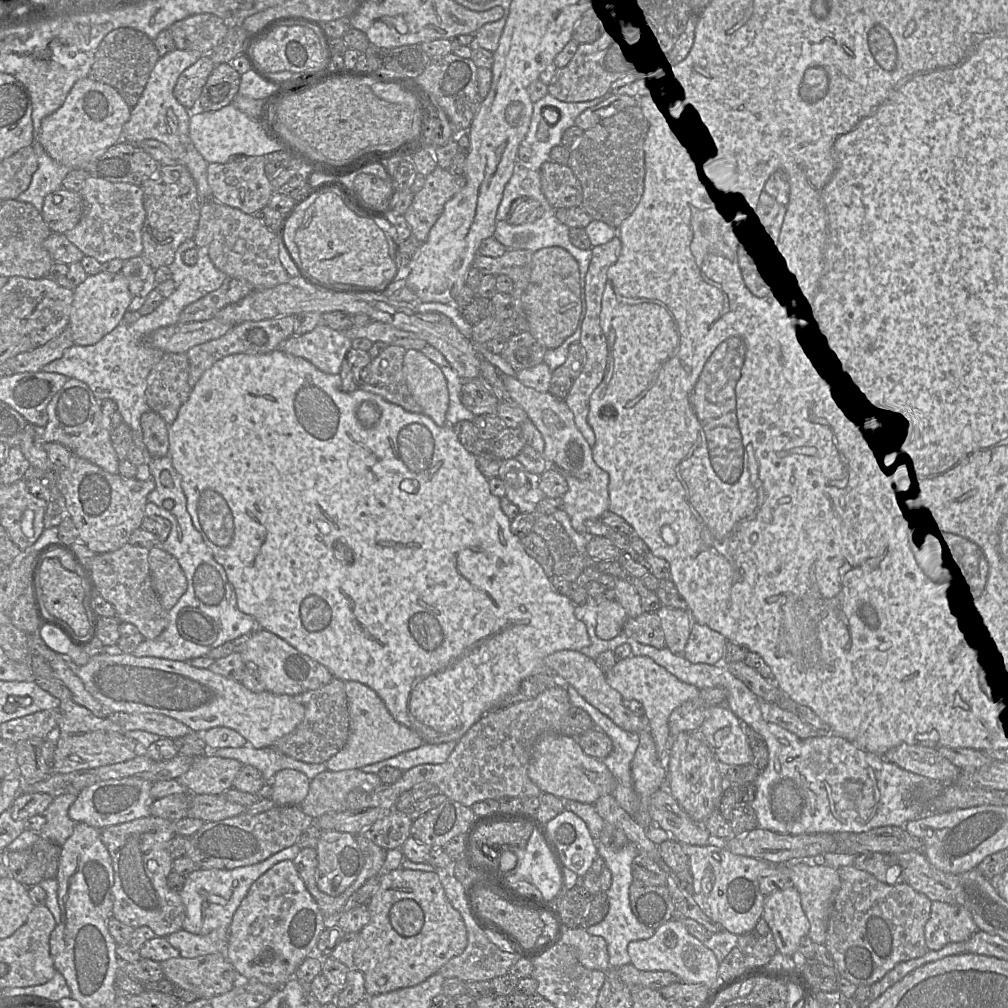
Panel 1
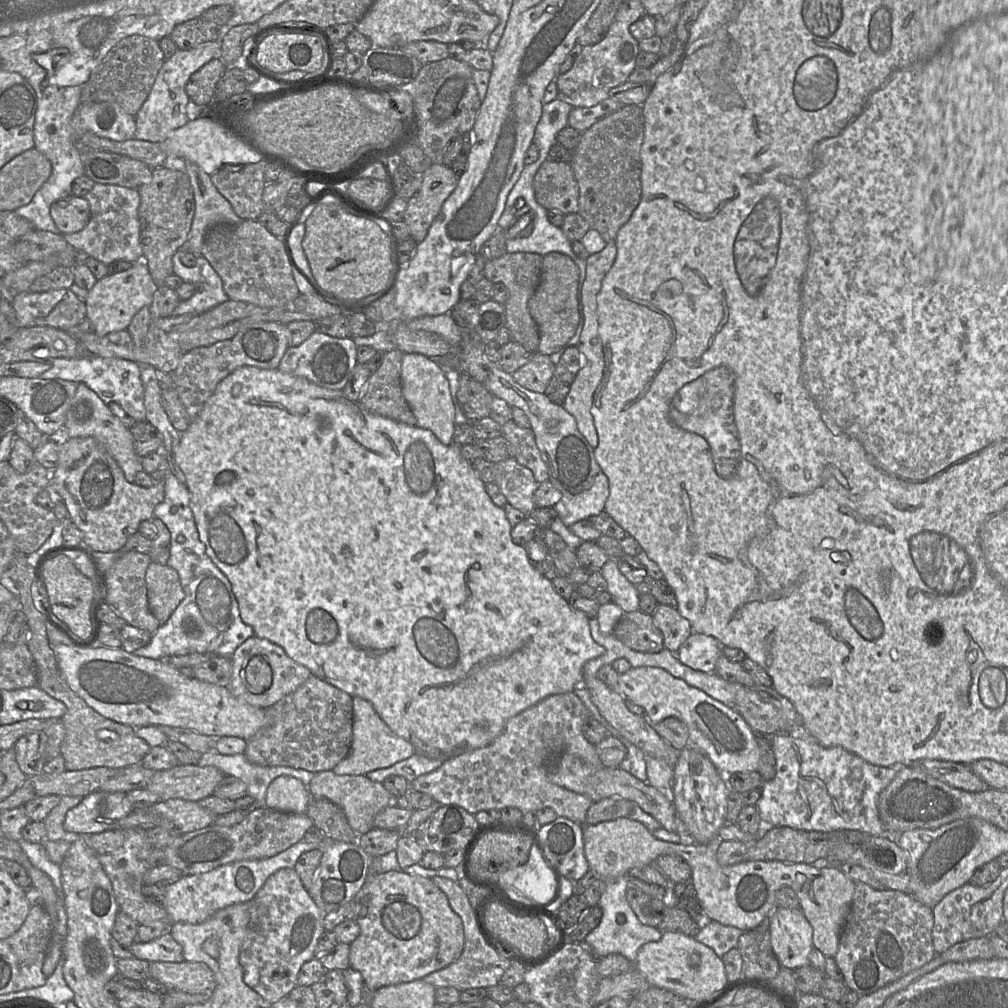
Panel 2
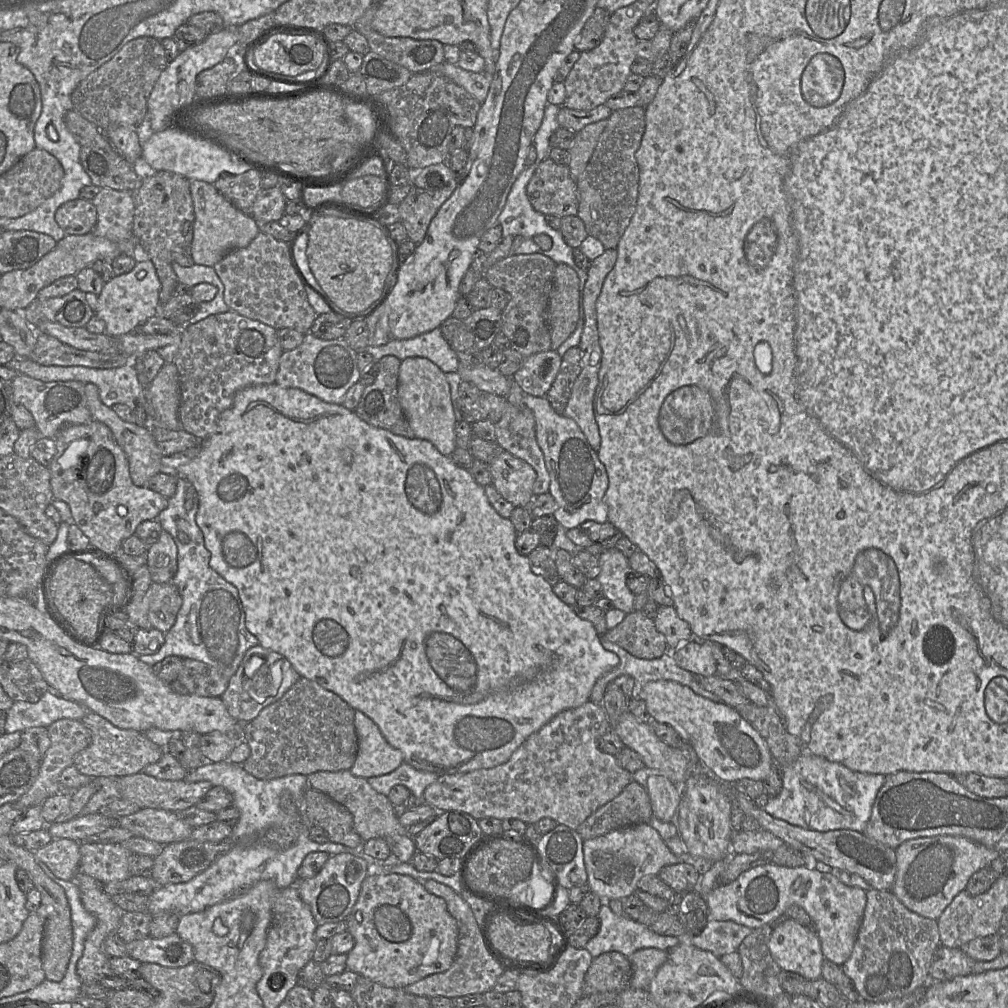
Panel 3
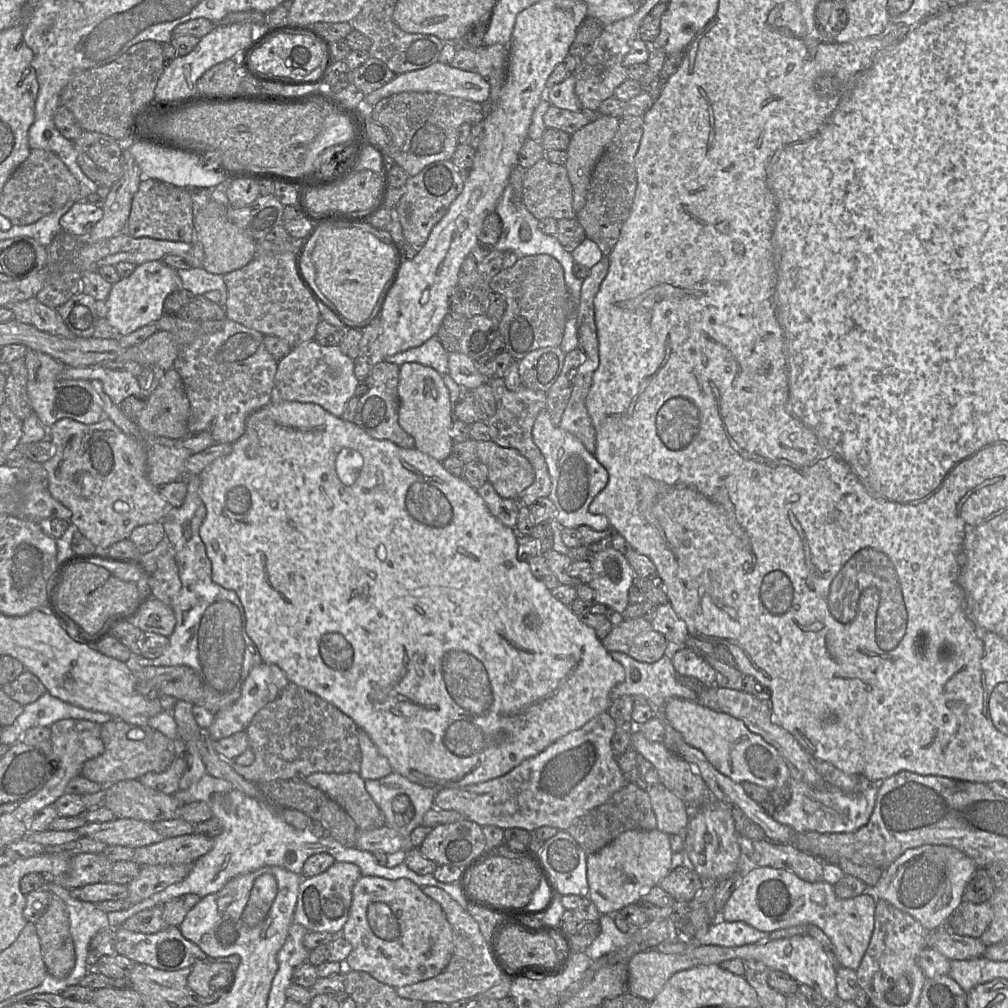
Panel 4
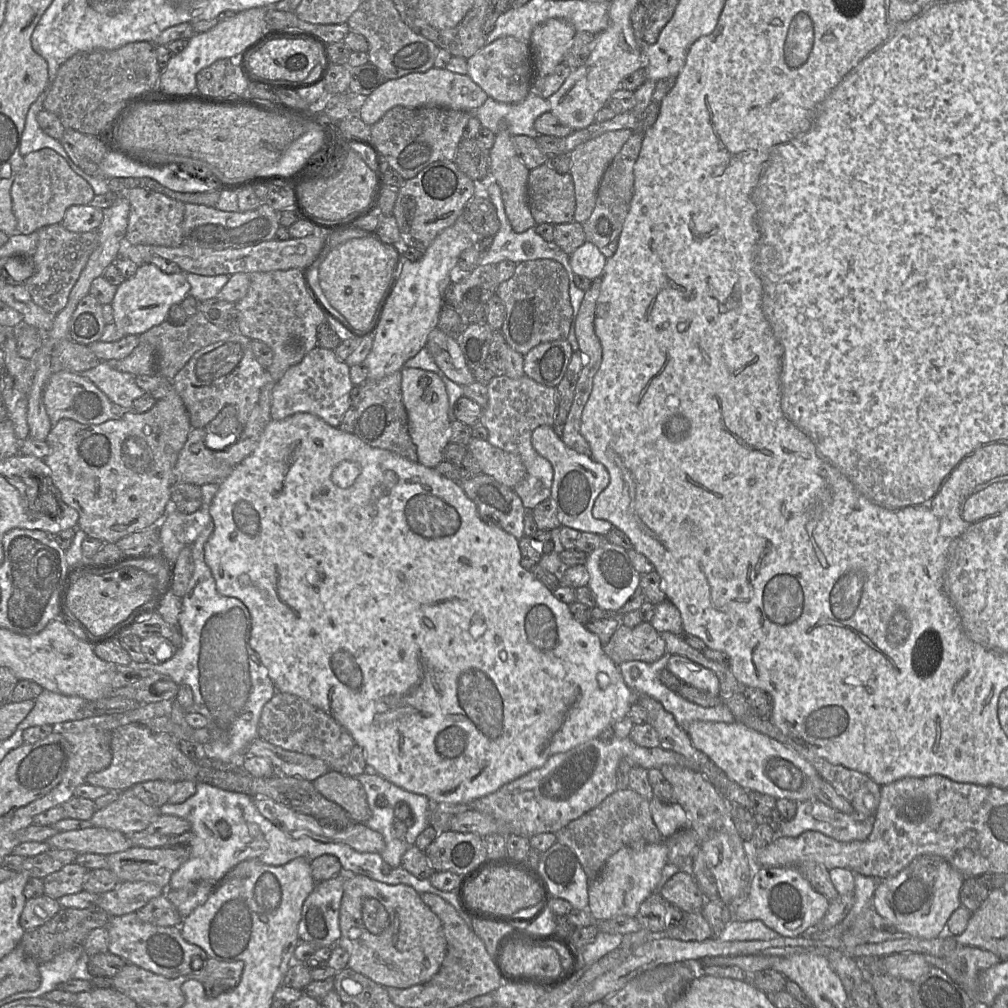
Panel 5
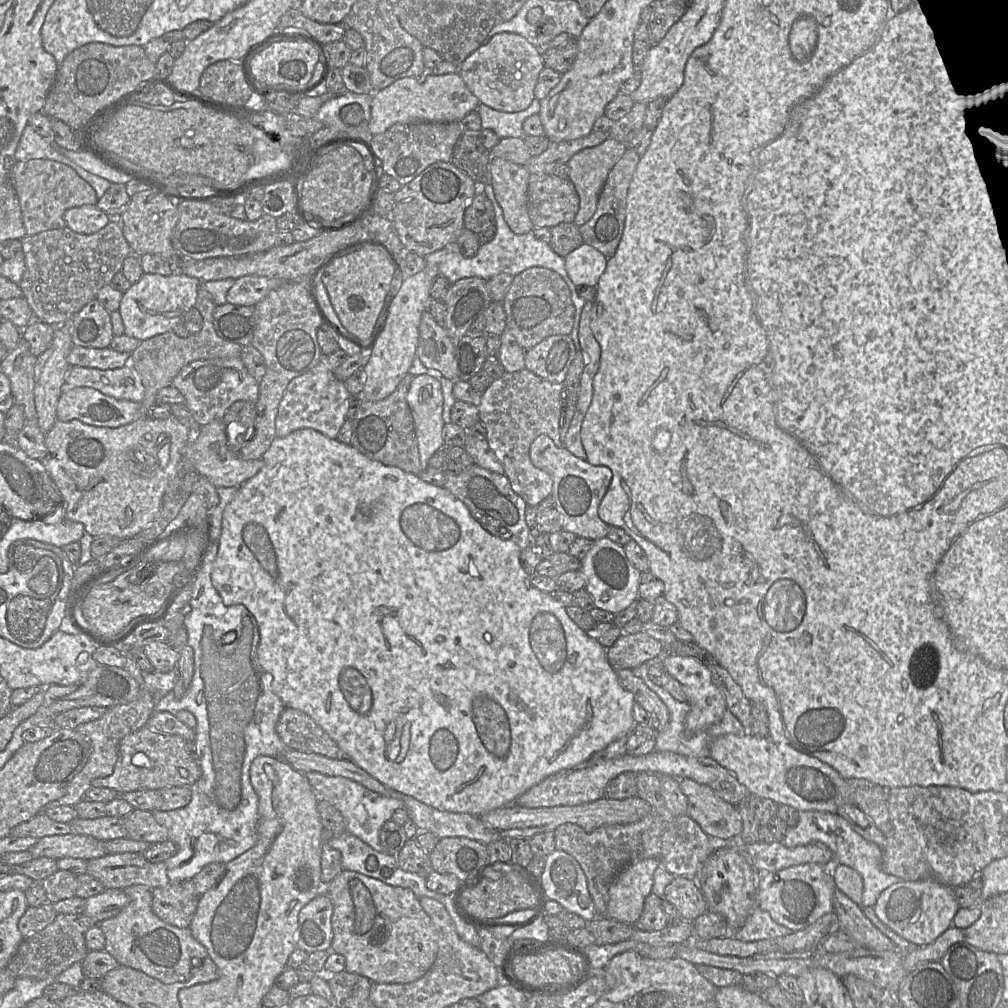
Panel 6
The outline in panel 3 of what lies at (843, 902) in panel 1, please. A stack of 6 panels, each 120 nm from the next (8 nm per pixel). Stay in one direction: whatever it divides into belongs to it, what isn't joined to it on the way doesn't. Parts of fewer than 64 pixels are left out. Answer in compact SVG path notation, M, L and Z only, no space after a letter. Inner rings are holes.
M891 890L866 891L863 921L843 972L854 982L865 1001L884 1002L902 998L930 979L935 951L941 945L938 923L909 910Z

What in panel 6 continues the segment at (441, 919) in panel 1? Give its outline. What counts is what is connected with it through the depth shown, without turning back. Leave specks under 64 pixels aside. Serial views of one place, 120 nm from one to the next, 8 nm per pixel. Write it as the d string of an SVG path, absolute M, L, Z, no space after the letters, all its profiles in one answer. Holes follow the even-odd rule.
M349 870L342 872L324 892L333 904L333 940L330 952L346 959L346 971L366 977L372 983L407 984L423 977L435 962L438 952L437 932L429 915L412 890L389 886L378 879Z

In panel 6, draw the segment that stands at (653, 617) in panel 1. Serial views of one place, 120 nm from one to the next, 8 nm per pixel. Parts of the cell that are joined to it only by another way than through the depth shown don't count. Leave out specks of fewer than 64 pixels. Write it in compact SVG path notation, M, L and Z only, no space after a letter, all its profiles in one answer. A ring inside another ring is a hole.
M645 632L621 634L615 643L606 649L606 657L614 669L634 669L657 656L663 656L664 645Z

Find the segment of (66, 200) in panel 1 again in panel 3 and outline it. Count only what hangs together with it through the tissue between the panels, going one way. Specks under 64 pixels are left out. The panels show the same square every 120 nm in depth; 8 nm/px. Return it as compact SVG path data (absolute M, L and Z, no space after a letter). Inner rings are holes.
M79 197L63 203L55 212L55 220L67 235L84 235L95 227L97 209L92 201Z

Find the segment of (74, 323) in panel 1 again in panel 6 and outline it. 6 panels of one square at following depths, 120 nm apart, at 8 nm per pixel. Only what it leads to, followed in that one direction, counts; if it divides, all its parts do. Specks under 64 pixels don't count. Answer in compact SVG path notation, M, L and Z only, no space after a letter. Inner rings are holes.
M174 272L170 276L144 273L123 293L120 302L119 312L124 324L124 334L142 341L173 331L179 322L184 321L186 312L196 305L199 288L198 279L181 272Z

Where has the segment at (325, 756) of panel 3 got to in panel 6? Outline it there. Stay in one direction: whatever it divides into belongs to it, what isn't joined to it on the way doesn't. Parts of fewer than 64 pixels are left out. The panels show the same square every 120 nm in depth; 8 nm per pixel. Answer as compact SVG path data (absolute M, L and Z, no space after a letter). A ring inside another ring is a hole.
M285 707L276 725L281 740L291 749L343 760L347 756L337 743L306 713Z

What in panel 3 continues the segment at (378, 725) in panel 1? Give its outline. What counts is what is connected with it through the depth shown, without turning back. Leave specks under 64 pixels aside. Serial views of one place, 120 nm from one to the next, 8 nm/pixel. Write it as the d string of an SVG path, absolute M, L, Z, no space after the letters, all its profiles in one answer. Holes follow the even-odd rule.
M355 710L354 725L358 738L358 752L349 770L365 779L389 774L403 762L403 754L392 747L378 726L363 712Z

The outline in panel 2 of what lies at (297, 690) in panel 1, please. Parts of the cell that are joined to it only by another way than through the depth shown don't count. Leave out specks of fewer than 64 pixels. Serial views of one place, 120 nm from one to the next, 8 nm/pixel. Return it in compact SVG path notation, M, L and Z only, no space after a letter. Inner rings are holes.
M256 635L248 638L235 650L231 657L231 661L232 675L229 685L226 687L229 689L230 693L240 701L263 709L271 707L286 695L294 692L312 675L307 667L291 659L281 646L267 639L257 637ZM254 656L261 656L264 658L270 665L273 674L270 688L260 694L252 693L248 688L248 682L246 680L246 667L250 659Z

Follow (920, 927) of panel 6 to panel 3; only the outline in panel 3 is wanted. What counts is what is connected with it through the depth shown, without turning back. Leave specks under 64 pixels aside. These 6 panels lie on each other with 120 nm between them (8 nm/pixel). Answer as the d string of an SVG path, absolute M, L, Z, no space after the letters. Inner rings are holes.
M937 835L907 840L896 848L896 877L891 892L911 911L937 920L953 898L965 890L970 877L1001 853L961 836Z

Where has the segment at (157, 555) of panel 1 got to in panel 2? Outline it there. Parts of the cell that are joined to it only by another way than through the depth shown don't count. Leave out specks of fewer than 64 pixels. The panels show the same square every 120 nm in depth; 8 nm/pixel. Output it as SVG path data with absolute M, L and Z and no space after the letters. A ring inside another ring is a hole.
M151 561L146 572L146 584L149 608L162 625L185 598L179 575L168 565Z

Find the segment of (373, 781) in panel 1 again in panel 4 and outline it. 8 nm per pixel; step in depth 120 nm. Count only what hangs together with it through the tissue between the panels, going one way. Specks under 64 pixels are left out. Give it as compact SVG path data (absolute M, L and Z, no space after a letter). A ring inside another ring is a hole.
M313 773L304 781L336 802L356 823L360 831L385 825L385 816L365 788L359 773Z

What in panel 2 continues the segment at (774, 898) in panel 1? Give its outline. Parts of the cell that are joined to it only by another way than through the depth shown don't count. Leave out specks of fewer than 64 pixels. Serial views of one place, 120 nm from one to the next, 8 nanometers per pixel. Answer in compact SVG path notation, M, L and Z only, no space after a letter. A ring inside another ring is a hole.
M776 907L769 918L771 946L780 965L791 970L809 965L813 928L801 909Z

